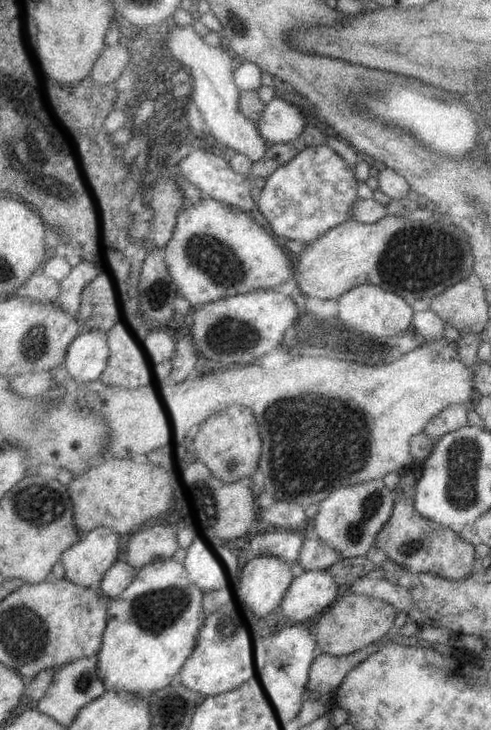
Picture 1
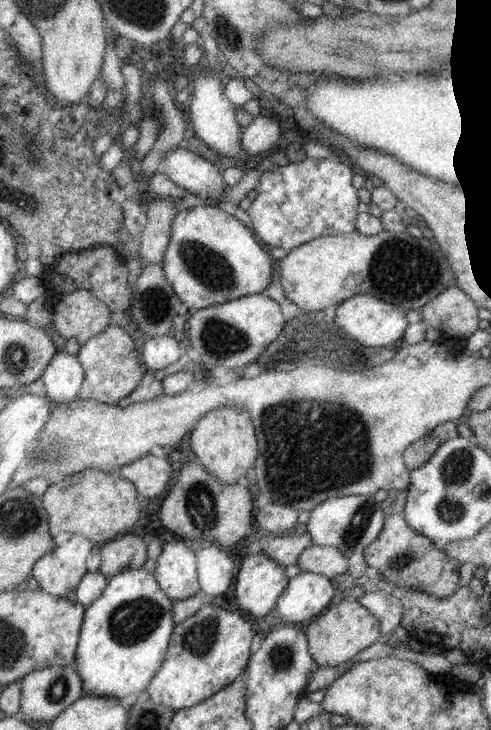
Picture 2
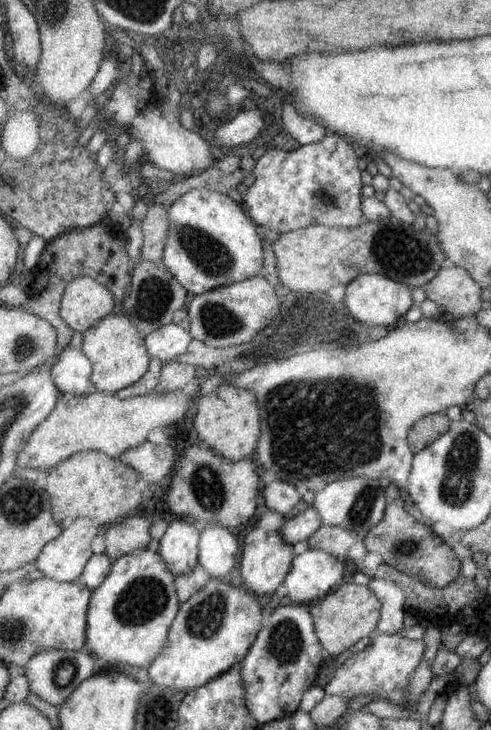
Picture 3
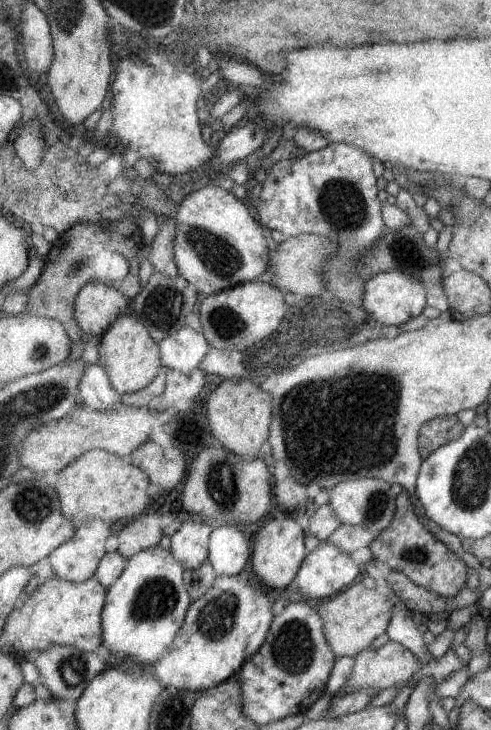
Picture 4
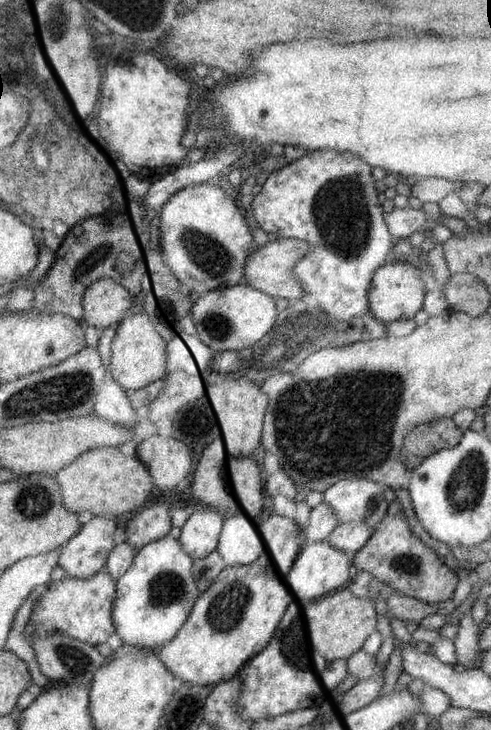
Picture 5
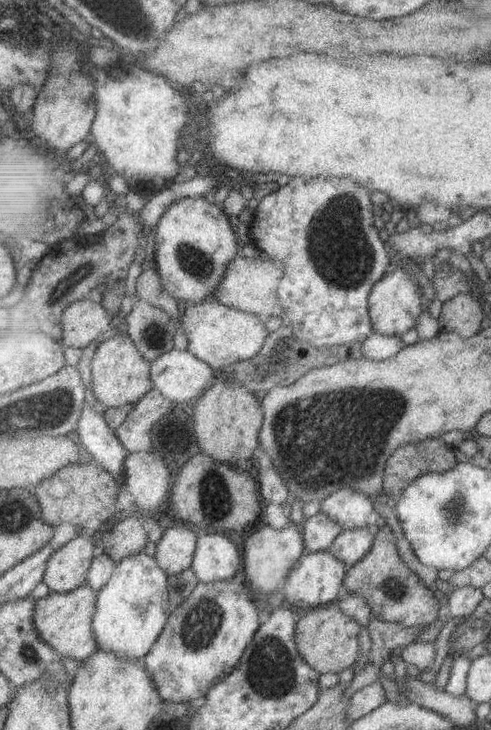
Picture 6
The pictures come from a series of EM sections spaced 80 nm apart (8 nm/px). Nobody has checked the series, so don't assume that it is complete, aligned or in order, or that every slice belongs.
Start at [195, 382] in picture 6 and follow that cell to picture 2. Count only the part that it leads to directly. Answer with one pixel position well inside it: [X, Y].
[160, 353]

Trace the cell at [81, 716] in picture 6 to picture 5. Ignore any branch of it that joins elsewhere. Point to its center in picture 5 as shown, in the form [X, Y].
[133, 685]

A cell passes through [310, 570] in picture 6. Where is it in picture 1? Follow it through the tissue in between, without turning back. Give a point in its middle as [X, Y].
[313, 591]

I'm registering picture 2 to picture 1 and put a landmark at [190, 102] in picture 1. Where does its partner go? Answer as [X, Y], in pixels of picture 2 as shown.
[184, 111]

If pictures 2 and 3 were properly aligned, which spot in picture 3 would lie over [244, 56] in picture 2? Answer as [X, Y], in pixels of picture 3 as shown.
[242, 41]

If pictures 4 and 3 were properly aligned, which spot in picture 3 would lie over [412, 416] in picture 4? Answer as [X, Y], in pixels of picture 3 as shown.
[400, 412]

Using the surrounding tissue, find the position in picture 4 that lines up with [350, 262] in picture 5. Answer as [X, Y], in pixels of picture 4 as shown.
[355, 260]

